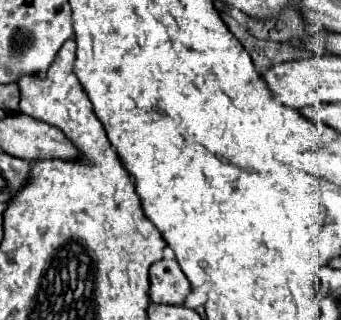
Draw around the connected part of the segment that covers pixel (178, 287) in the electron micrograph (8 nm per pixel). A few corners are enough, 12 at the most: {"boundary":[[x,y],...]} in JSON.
{"boundary":[[176,260],[150,266],[150,302],[184,304],[190,282]]}

